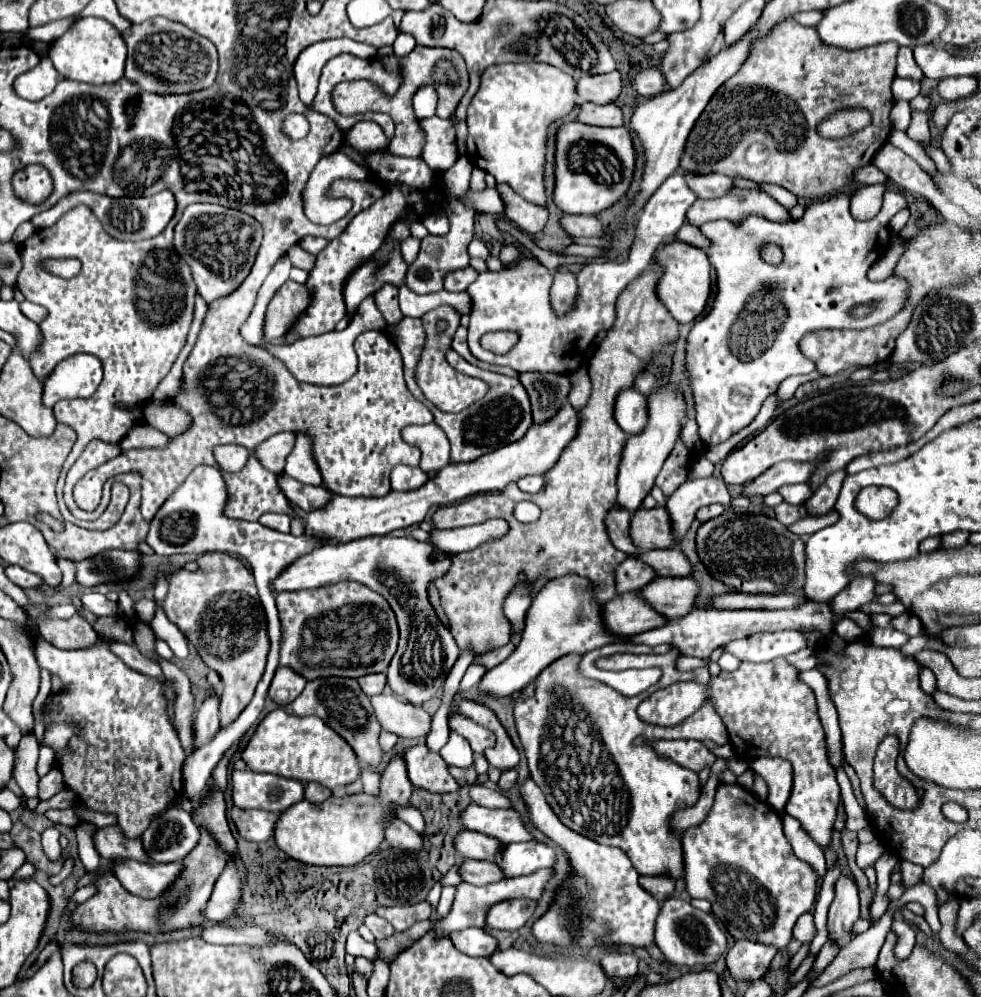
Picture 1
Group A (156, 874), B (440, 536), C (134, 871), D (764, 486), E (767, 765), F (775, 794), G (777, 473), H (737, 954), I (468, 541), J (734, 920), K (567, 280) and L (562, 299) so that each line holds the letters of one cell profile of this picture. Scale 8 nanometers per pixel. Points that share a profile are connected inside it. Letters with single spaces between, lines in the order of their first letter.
A C
B I
D G
E F
H
J
K L

